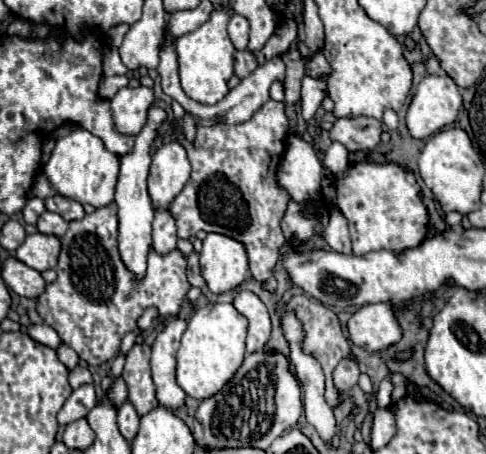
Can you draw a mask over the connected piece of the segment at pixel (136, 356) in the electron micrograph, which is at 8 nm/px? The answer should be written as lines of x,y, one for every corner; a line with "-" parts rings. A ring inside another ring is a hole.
137,340
135,346
125,356
125,368
121,378
127,384
127,400
135,406
139,416
145,416
151,412
151,408
157,408
159,402
155,398
155,384
151,380
151,346
147,346
143,340

